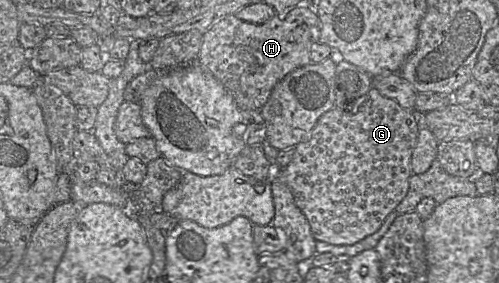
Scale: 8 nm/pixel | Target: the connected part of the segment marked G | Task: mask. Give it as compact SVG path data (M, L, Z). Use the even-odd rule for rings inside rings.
M372 86L355 114L333 107L316 122L307 141L294 147L292 161L281 175L295 204L306 217L316 241L333 245L353 245L375 233L386 217L406 196L410 161L419 132L416 112L401 107L395 100L382 96Z

